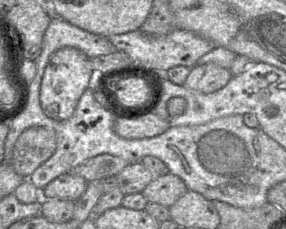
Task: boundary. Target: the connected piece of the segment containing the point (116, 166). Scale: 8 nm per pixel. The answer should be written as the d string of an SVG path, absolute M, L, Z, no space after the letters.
M100 154L72 168L68 174L83 177L87 182L100 181L108 176L118 175L129 163L123 158Z

